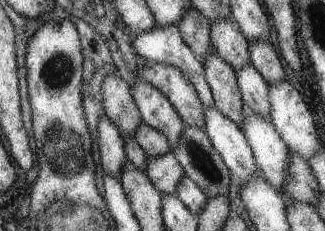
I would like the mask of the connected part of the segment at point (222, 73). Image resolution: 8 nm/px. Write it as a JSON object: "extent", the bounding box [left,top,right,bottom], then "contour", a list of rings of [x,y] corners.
{"extent":[203,46,245,129],"contour":[[[213,46],[203,64],[207,82],[212,90],[214,106],[241,129],[244,123],[245,104],[238,88],[234,68],[214,51]]]}

